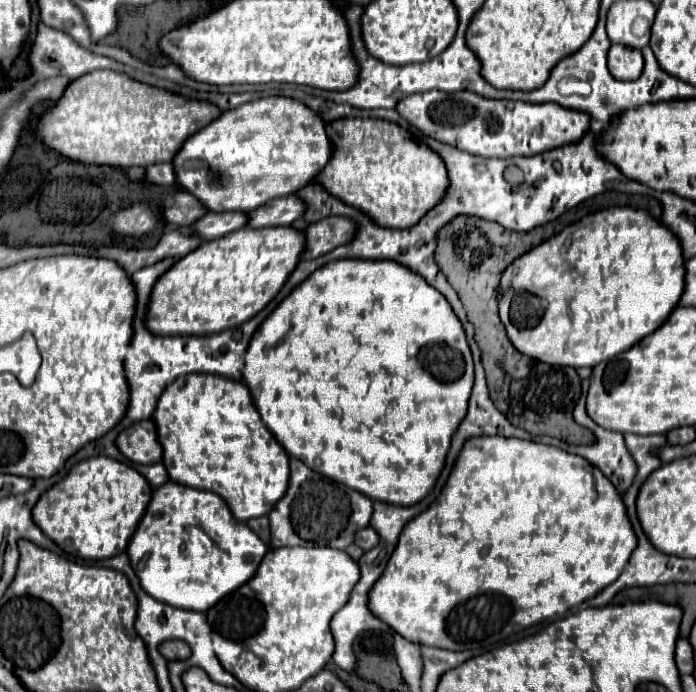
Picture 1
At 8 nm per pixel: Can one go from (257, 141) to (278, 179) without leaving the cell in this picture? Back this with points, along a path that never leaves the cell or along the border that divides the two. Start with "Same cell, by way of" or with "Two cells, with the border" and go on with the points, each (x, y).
Same cell, by way of (265, 161)

